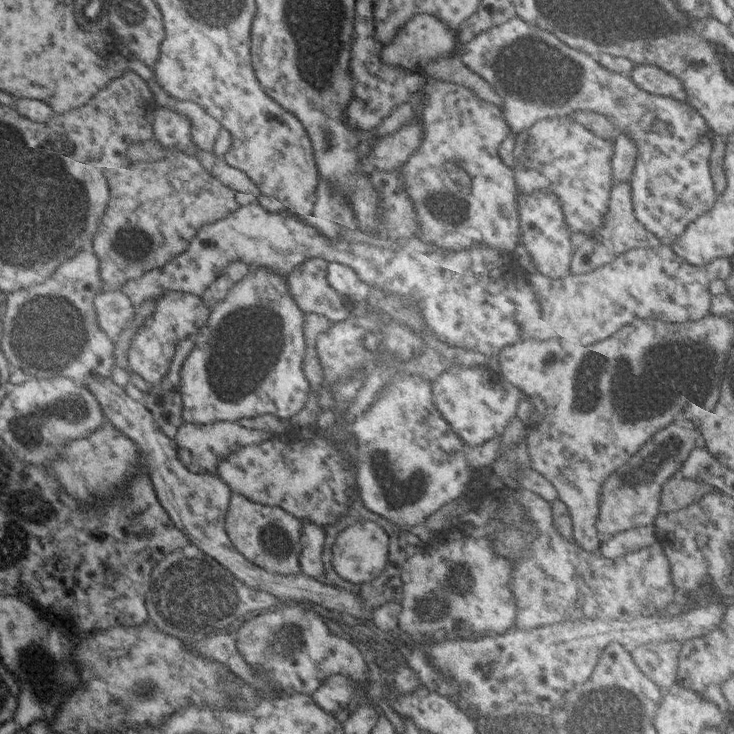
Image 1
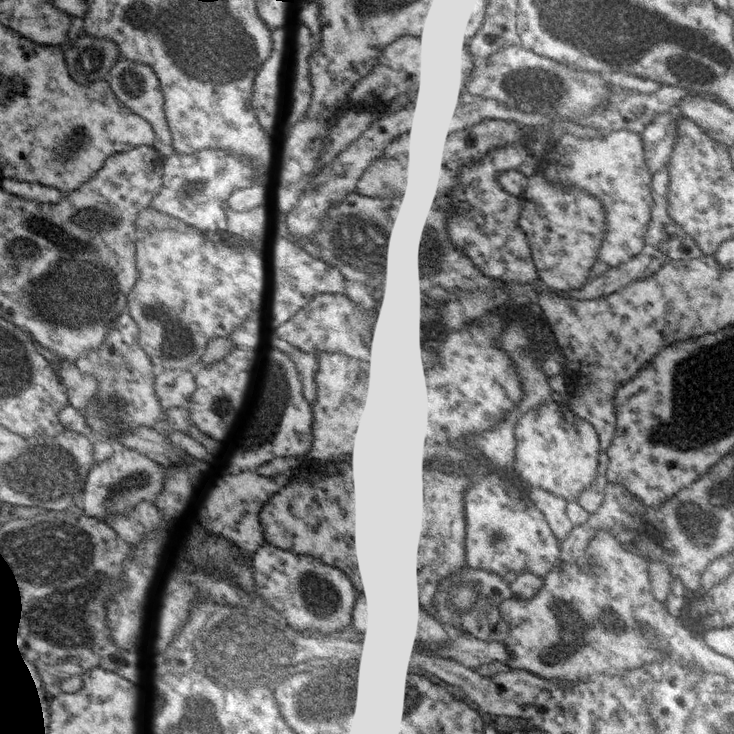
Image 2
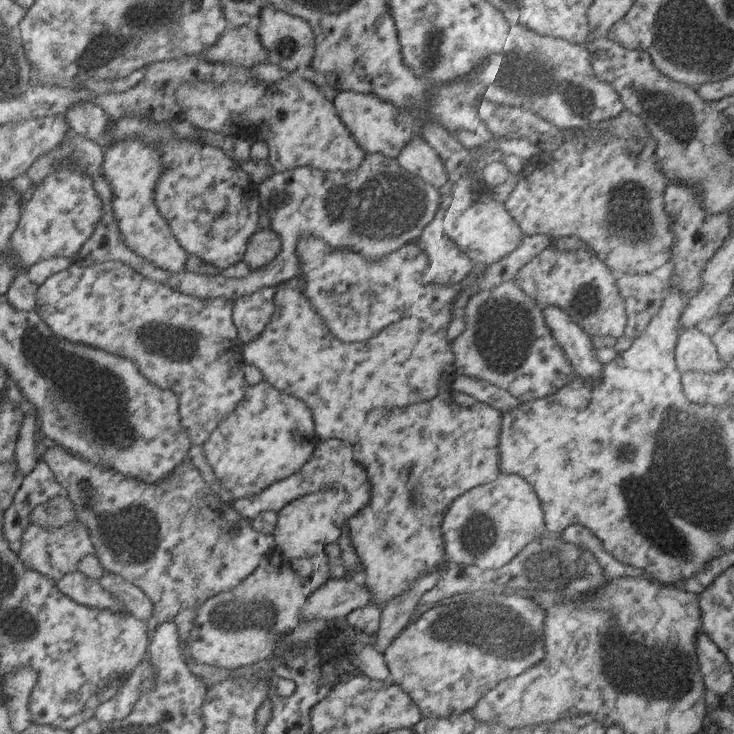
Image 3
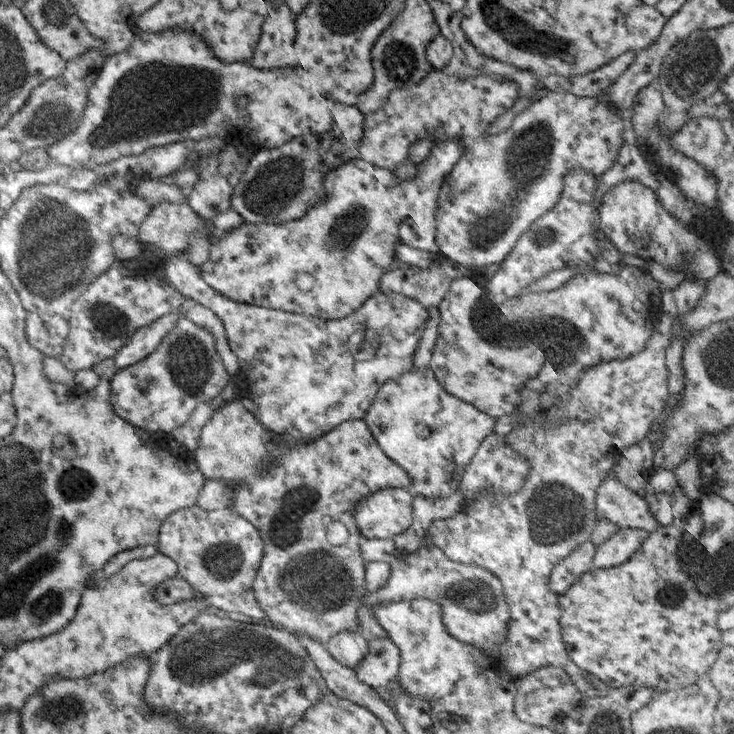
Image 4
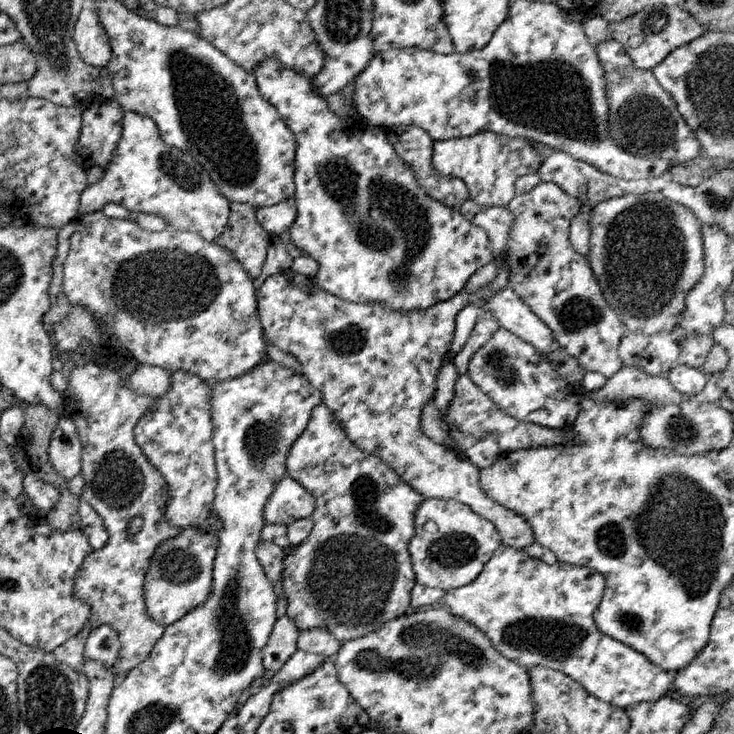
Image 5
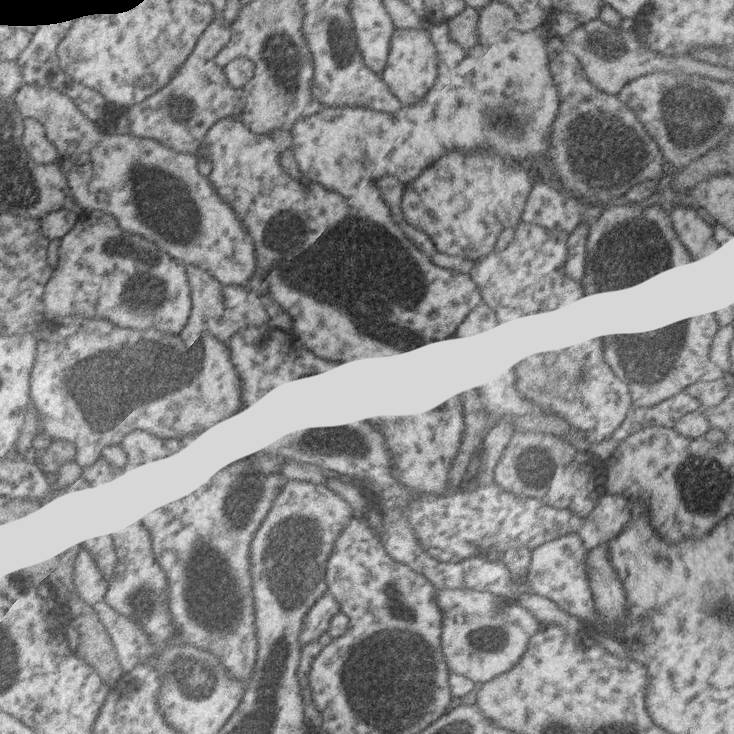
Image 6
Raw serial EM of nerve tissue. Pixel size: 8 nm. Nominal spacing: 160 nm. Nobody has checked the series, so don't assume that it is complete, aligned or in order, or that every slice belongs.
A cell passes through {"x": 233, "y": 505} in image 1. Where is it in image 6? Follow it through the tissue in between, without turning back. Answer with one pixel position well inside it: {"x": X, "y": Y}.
{"x": 484, "y": 632}

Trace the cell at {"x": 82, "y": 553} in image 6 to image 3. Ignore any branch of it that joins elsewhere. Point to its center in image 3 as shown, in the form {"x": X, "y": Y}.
{"x": 55, "y": 552}

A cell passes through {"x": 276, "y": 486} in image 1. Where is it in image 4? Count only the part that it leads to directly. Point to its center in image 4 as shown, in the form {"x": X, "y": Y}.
{"x": 292, "y": 494}

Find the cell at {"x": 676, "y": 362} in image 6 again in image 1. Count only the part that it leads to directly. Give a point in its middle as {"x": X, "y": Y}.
{"x": 157, "y": 204}

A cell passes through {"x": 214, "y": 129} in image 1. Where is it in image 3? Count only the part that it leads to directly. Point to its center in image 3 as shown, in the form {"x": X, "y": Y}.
{"x": 418, "y": 157}

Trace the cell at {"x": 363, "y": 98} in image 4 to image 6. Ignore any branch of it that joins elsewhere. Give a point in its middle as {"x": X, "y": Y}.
{"x": 270, "y": 28}

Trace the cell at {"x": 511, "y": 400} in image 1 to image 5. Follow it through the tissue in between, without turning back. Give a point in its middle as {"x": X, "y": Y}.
{"x": 170, "y": 705}

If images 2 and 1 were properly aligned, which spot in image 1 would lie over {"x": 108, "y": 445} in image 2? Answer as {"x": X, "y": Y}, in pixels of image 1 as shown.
{"x": 38, "y": 365}

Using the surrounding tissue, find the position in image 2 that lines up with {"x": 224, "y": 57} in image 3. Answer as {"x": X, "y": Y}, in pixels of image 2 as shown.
{"x": 528, "y": 72}

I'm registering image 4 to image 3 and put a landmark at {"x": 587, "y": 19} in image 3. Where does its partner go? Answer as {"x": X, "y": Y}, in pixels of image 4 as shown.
{"x": 85, "y": 49}

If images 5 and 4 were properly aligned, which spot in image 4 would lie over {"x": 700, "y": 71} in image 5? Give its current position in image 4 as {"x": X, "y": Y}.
{"x": 13, "y": 60}

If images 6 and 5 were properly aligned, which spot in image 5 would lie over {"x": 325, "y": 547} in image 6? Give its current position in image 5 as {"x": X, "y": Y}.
{"x": 300, "y": 445}

